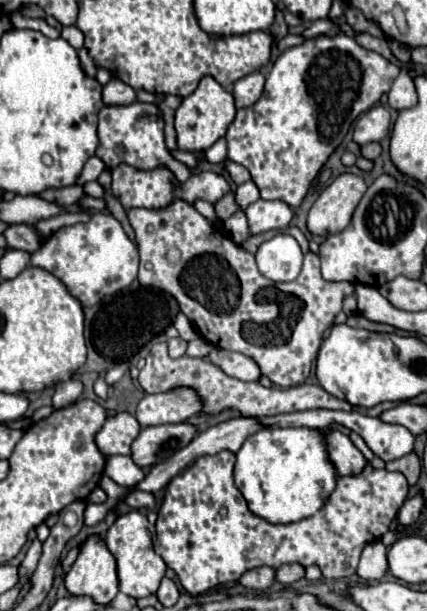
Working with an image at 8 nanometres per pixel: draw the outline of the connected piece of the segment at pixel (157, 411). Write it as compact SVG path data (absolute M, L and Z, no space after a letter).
M166 391L160 395L146 395L138 403L134 417L142 427L150 427L182 423L196 411L200 411L200 399L196 399L192 391Z

